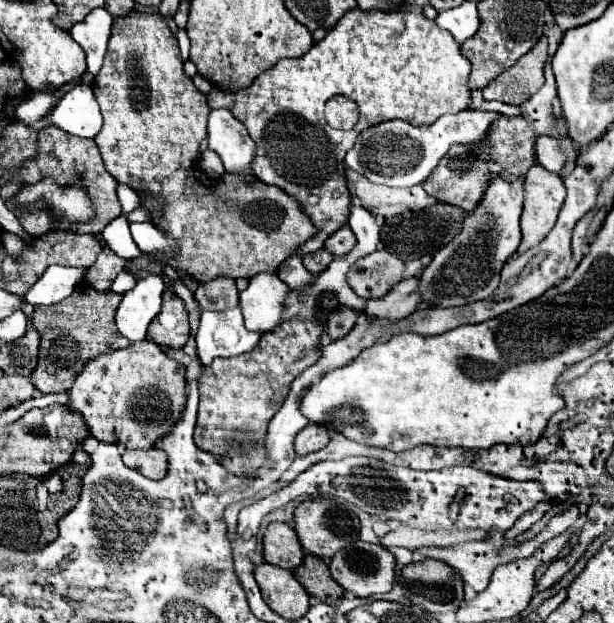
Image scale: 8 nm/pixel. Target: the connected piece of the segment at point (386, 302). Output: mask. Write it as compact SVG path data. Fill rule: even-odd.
M408 278L398 282L392 294L386 294L380 300L368 300L366 314L388 318L388 320L402 320L412 312L416 312L420 304L422 304L420 278Z

